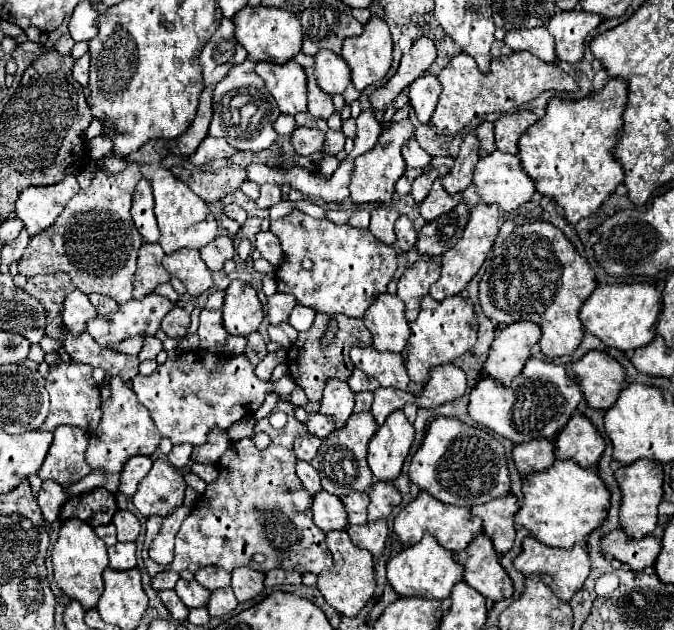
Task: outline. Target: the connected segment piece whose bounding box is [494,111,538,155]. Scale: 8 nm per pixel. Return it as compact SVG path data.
M518 111L512 115L500 117L498 121L494 121L494 125L496 125L496 147L504 153L516 155L518 153L518 139L536 121L538 121L538 117L532 111Z

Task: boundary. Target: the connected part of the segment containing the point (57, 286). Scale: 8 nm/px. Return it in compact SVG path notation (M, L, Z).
M52 273L52 275L36 275L30 277L24 291L30 293L32 297L36 297L48 313L48 327L46 327L46 335L52 339L62 339L62 305L68 293L72 293L76 287L70 281L70 277L66 273Z

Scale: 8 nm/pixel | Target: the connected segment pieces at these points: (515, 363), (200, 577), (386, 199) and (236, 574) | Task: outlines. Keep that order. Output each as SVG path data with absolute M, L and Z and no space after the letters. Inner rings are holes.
M530 321L506 325L492 343L490 355L484 363L486 373L504 385L510 385L526 365L530 349L540 341L540 335L542 329Z
M206 567L206 569L200 569L196 573L196 581L202 587L214 591L214 589L222 589L222 587L230 585L230 573L222 571L220 567Z
M404 119L404 121L396 123L390 131L384 131L372 151L368 151L356 159L356 169L354 169L352 183L350 183L352 203L356 203L356 205L360 205L360 203L390 203L394 185L406 171L406 165L402 163L400 147L412 135L414 135L414 125L410 123L410 119Z
M240 567L238 571L232 571L232 589L240 603L254 599L264 591L264 573L250 567Z

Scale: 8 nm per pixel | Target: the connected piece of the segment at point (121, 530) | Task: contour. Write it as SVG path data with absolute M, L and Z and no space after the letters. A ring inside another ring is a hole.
M118 511L112 519L118 529L118 541L136 541L140 535L140 521L130 511Z

